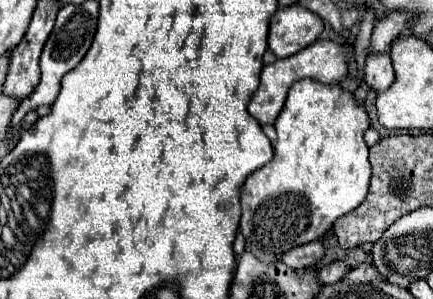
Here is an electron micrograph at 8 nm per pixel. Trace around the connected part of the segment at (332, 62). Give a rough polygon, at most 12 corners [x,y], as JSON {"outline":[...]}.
{"outline":[[317,40],[263,66],[249,114],[273,124],[293,82],[349,74],[355,46]]}

